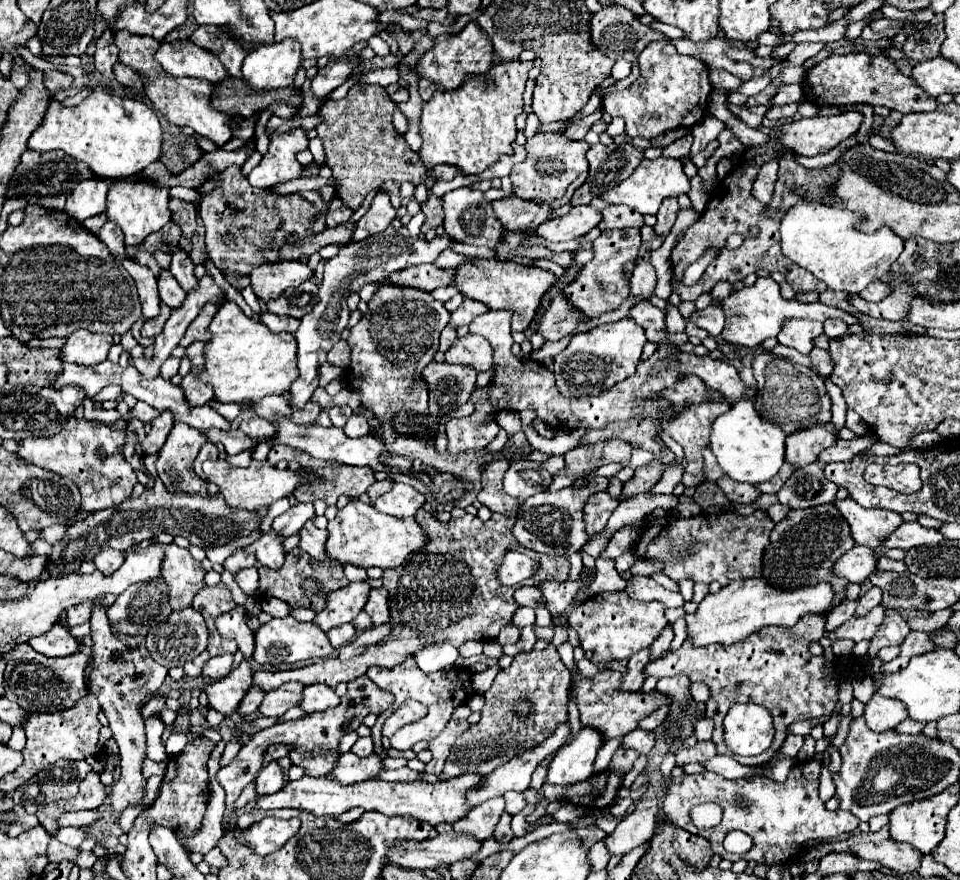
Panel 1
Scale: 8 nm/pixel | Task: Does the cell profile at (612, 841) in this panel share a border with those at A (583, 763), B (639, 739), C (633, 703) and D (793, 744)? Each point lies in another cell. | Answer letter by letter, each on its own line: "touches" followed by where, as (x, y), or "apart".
A: apart
B: apart
C: apart
D: apart

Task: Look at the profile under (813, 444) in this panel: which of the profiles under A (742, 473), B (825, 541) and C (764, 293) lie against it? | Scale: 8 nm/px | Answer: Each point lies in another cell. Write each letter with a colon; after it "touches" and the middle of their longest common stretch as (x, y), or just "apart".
A: touches (784, 448)
B: apart
C: apart

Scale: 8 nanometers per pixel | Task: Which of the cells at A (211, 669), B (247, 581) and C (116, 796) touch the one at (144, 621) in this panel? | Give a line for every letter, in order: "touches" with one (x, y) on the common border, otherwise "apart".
A: apart
B: apart
C: touches (119, 634)

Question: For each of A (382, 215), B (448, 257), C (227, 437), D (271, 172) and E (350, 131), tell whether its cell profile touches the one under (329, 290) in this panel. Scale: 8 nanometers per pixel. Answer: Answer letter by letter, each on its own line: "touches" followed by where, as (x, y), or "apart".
A: touches (361, 240)
B: touches (439, 254)
C: apart
D: apart
E: apart

